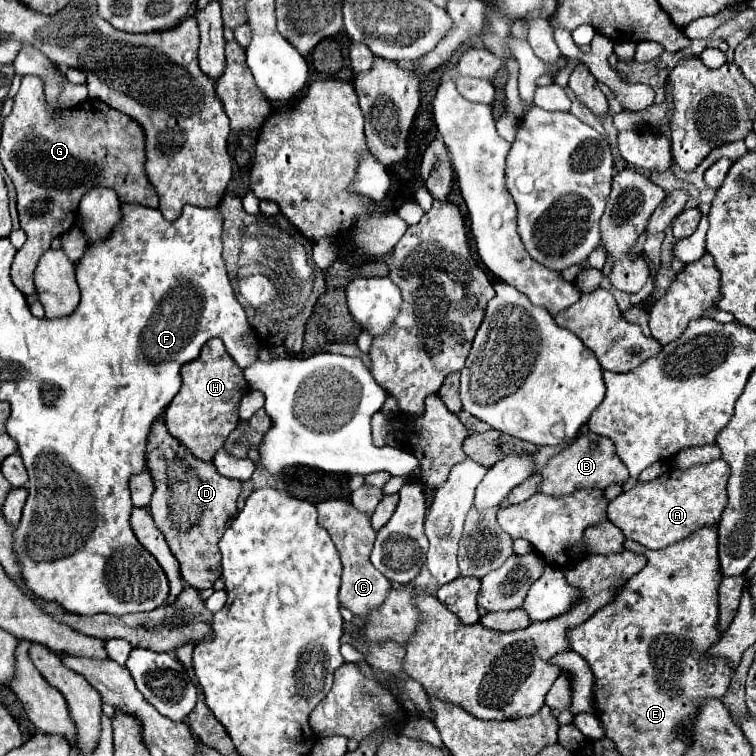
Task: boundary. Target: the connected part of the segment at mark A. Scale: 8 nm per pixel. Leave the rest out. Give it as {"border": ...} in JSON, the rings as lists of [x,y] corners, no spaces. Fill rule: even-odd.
{"border":[[[722,458],[688,470],[670,470],[652,482],[638,482],[632,490],[614,498],[606,508],[608,520],[614,522],[626,538],[636,540],[650,550],[662,550],[704,526],[720,522],[724,506],[728,504],[728,476],[730,466]]]}

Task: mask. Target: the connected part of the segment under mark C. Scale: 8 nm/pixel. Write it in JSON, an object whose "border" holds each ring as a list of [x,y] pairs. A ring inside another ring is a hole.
{"border":[[[330,498],[330,500],[324,500],[318,504],[318,524],[328,530],[330,538],[336,544],[340,558],[342,558],[344,574],[342,574],[342,588],[340,588],[340,604],[346,606],[348,610],[352,610],[352,614],[356,618],[364,620],[368,616],[368,610],[378,608],[386,600],[386,596],[392,588],[390,580],[384,574],[380,574],[370,562],[370,552],[372,552],[374,538],[376,538],[376,532],[370,524],[370,516],[356,510],[346,500]]]}

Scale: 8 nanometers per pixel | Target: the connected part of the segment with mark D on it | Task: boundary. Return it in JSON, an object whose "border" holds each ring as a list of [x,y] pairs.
{"border":[[[162,420],[152,426],[148,438],[148,468],[156,482],[150,514],[180,562],[184,582],[196,590],[212,588],[222,574],[218,542],[232,520],[232,512],[238,512],[236,500],[242,492],[240,482],[220,476],[212,462],[198,462],[198,458],[168,434]]]}

